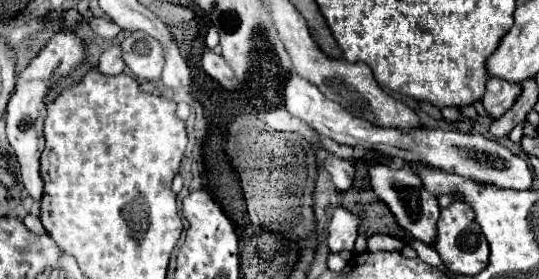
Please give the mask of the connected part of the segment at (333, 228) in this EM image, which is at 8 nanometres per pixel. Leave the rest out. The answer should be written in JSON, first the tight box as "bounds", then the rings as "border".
{"bounds":[329,208,359,252],"border":[[[335,208],[331,224],[329,224],[329,248],[331,252],[341,252],[341,250],[349,250],[353,252],[353,244],[357,238],[357,228],[359,228],[359,218],[357,214],[345,210],[345,208]]]}

